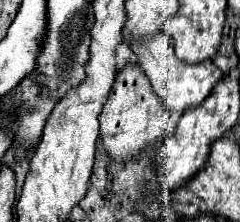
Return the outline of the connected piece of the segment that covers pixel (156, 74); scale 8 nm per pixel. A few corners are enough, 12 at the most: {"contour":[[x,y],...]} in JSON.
{"contour":[[167,31],[133,47],[173,121],[223,79],[213,61],[187,65]]}

